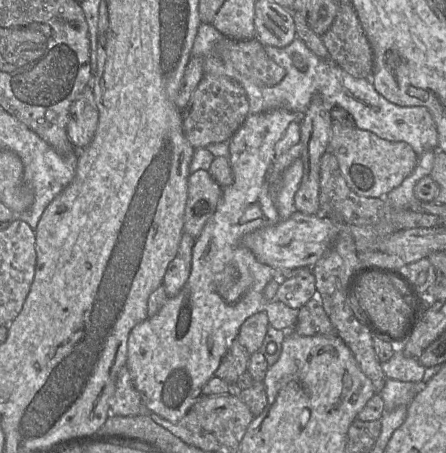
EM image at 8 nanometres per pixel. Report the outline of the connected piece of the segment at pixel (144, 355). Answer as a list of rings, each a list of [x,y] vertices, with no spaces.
[[[272,109],[251,114],[228,141],[229,162],[233,183],[222,189],[218,206],[205,224],[193,247],[192,268],[189,278],[175,297],[169,298],[159,312],[137,324],[130,332],[127,348],[127,367],[142,403],[153,413],[170,422],[178,422],[202,396],[204,385],[215,376],[230,343],[237,339],[246,319],[265,312],[270,326],[291,331],[298,320],[299,309],[281,301],[264,298],[265,286],[278,276],[278,271],[262,262],[241,244],[242,238],[257,229],[280,221],[273,200],[273,184],[297,158],[301,157],[301,121],[303,115],[287,109]]]

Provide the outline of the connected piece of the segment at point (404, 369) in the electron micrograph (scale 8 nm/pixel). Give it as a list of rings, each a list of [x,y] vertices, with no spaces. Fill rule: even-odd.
[[[399,344],[393,356],[388,361],[381,363],[381,367],[387,379],[420,384],[422,384],[427,369],[419,363],[417,358],[406,356]]]

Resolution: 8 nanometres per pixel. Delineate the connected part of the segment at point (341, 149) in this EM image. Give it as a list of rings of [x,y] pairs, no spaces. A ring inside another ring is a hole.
[[[332,121],[330,150],[335,154],[348,186],[360,196],[385,198],[414,170],[419,155],[407,142],[389,141],[371,131]]]

